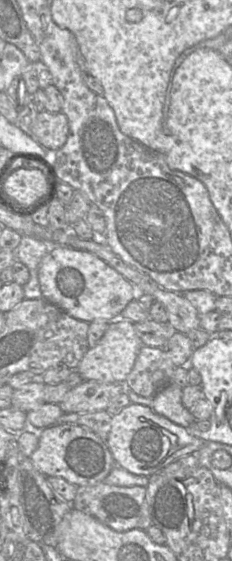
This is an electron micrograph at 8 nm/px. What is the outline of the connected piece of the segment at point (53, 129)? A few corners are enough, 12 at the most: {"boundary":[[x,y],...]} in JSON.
{"boundary":[[38,113],[32,137],[49,152],[69,136],[65,114]]}

